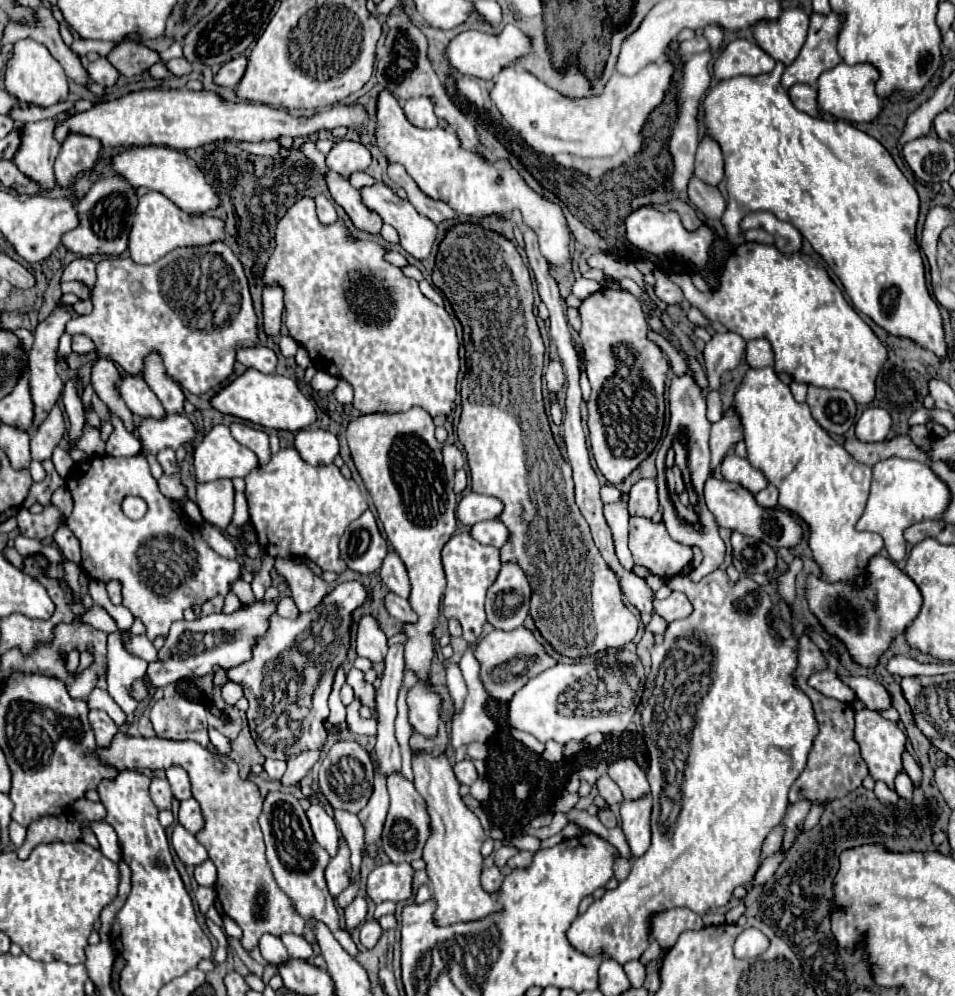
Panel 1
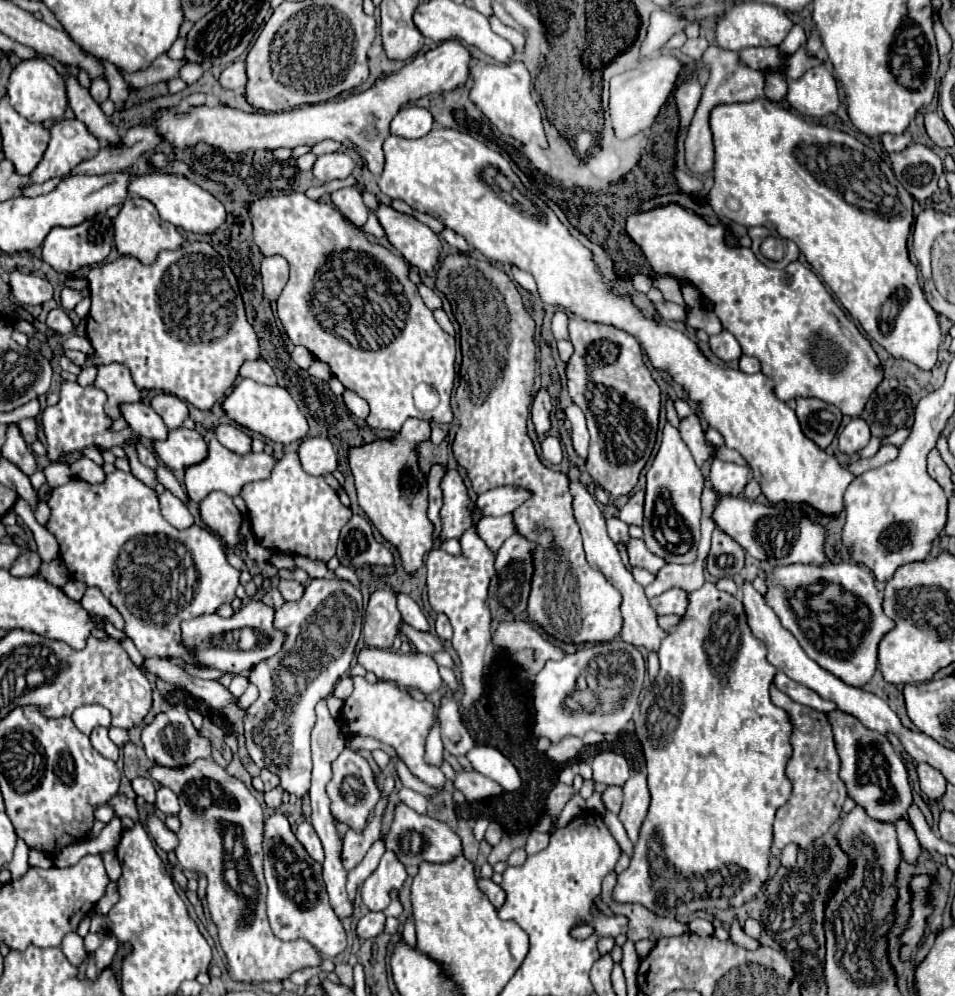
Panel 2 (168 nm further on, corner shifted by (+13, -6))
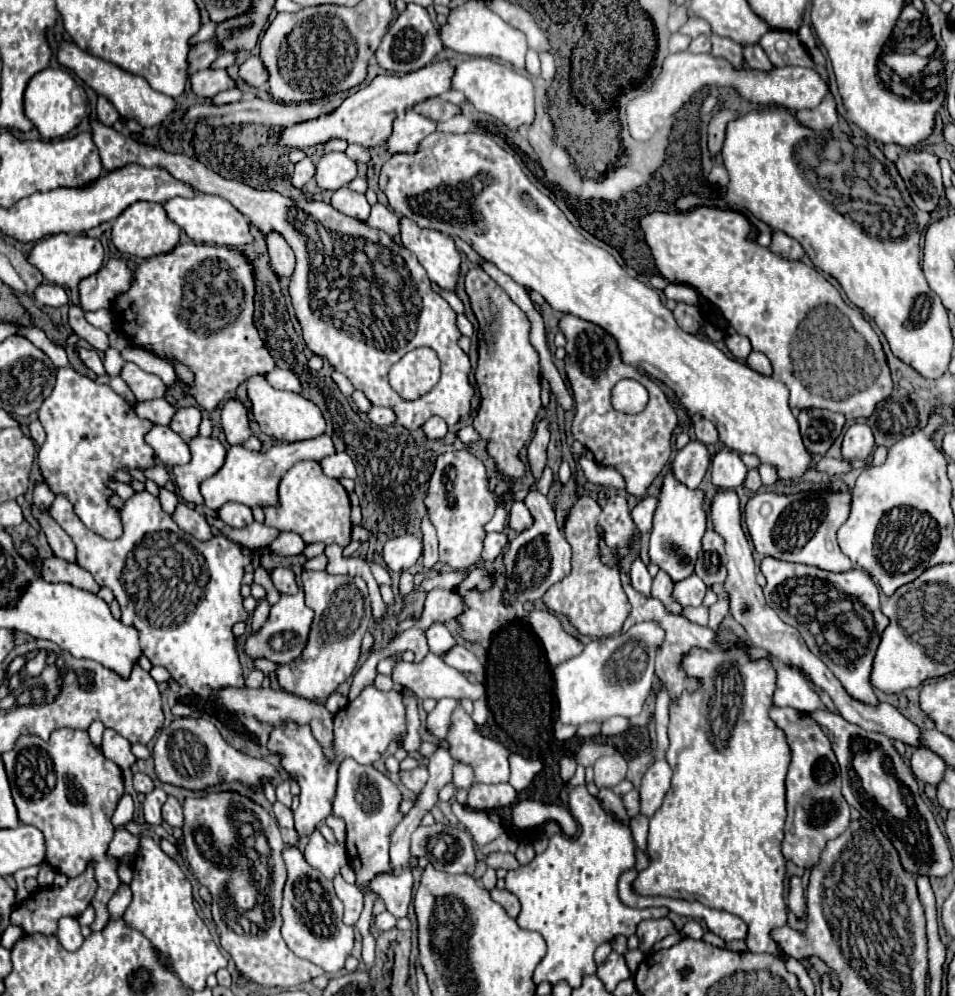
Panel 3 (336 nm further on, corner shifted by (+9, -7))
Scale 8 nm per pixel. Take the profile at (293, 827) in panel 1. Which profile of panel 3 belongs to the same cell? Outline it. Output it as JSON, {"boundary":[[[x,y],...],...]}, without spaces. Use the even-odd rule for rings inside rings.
{"boundary":[[[287,847],[283,857],[287,863],[287,883],[281,907],[283,939],[297,957],[319,965],[327,973],[337,973],[343,969],[345,959],[353,949],[353,927],[343,923],[343,903],[337,899],[333,883],[321,877],[321,873],[305,861],[297,847]]]}

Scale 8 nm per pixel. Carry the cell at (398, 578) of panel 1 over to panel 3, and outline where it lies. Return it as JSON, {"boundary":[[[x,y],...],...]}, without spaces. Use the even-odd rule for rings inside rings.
{"boundary":[[[435,623],[427,629],[427,641],[431,651],[437,657],[445,657],[445,653],[449,653],[449,649],[453,649],[453,645],[457,645],[455,637],[449,633],[449,629],[441,623]]]}

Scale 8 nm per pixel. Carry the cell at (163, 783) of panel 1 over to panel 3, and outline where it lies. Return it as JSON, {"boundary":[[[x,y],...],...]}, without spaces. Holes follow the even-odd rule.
{"boundary":[[[135,773],[133,775],[133,785],[137,793],[149,793],[153,791],[153,781],[145,773]]]}

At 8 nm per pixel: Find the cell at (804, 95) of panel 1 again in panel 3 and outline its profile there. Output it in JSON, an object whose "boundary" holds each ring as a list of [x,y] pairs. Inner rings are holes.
{"boundary":[[[759,43],[743,45],[743,59],[745,59],[747,67],[753,67],[753,69],[771,69],[773,67]]]}

